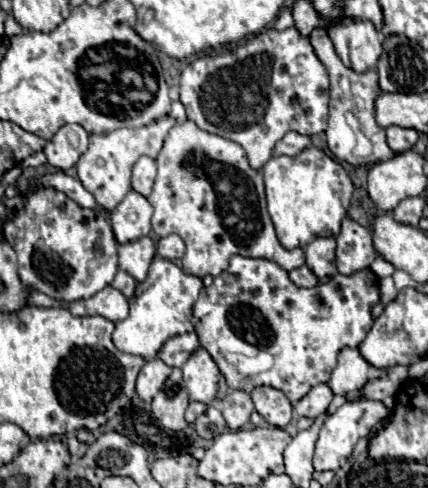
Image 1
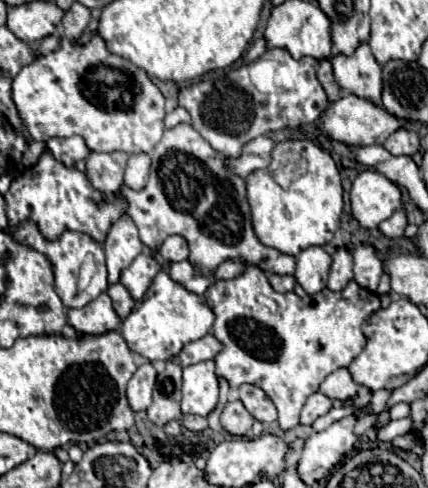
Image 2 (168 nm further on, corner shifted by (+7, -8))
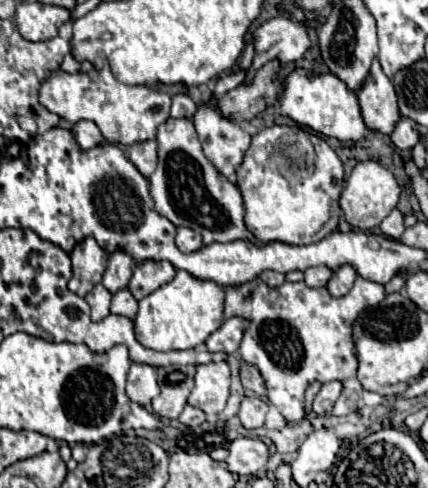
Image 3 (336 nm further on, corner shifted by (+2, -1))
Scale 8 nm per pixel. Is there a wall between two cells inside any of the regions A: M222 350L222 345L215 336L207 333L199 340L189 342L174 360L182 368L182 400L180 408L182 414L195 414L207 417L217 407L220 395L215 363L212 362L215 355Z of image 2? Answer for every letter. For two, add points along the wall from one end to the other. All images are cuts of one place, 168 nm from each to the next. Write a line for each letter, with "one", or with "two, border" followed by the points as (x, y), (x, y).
A: two, border (212, 360), (206, 359), (192, 363), (182, 369)

